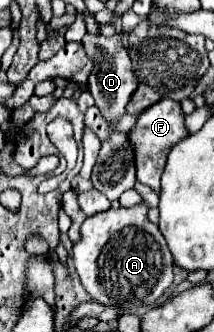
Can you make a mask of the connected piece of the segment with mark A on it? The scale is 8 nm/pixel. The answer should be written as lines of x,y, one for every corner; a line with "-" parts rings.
139,203
129,209
125,209
125,207
107,209
103,213
95,213
91,217
87,217
81,225
81,241
73,245
71,257
73,257
73,265
75,265
75,271
77,271
83,287
101,305
135,311
135,309
155,303
173,281
173,255
171,255
167,241
161,235
159,227
149,221
147,211
149,211
147,203

